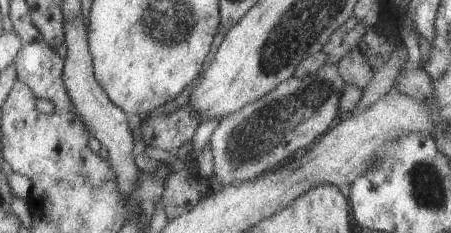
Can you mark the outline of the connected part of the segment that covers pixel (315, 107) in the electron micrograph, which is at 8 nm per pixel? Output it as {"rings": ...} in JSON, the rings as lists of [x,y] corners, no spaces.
{"rings":[[[326,62],[320,70],[304,75],[304,78],[298,73],[294,74],[266,96],[245,104],[240,110],[222,118],[208,141],[214,157],[213,170],[216,179],[224,186],[246,182],[254,180],[261,174],[278,169],[288,162],[297,150],[316,141],[318,136],[322,136],[332,126],[332,122],[338,116],[339,100],[344,86],[345,82],[338,72],[337,64]]]}

